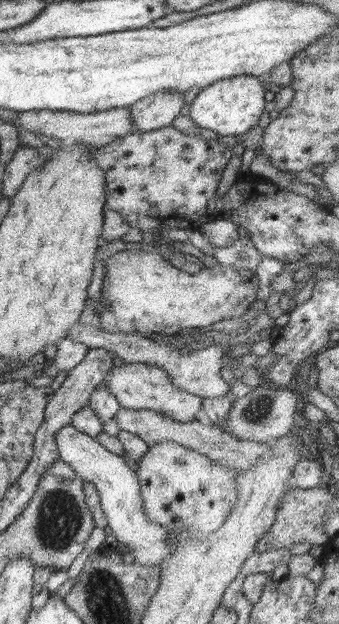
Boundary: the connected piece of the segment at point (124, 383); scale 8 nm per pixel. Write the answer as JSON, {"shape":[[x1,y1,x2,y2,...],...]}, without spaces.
{"shape":[[127,362,120,366,111,365,104,379,108,390,123,408,151,410,180,422,201,419,202,397,177,389,170,382,168,373,156,365]]}

